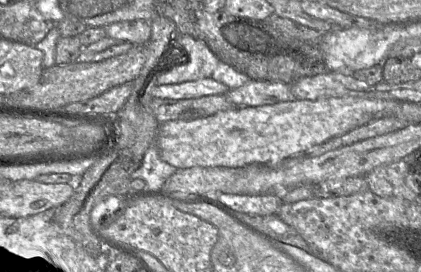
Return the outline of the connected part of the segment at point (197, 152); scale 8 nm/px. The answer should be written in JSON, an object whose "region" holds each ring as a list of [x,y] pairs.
{"region":[[[327,97],[263,106],[235,106],[204,118],[161,124],[157,147],[161,159],[177,169],[241,168],[250,164],[276,166],[304,154],[311,147],[385,116],[387,101],[395,100]]]}

